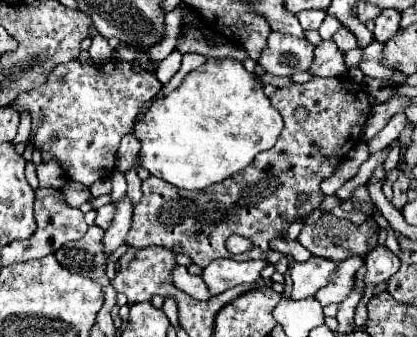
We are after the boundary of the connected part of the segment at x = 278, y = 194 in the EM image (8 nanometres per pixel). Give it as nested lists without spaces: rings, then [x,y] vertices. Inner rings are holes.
[[[314,78],[306,84],[292,84],[290,88],[278,88],[270,96],[270,102],[284,118],[282,134],[278,136],[278,142],[274,144],[272,150],[266,150],[264,154],[260,154],[256,158],[256,162],[252,162],[252,166],[248,166],[246,170],[236,174],[236,178],[228,178],[228,182],[220,182],[220,186],[208,186],[208,190],[176,190],[176,186],[168,186],[168,182],[164,182],[156,176],[146,178],[142,182],[144,196],[142,196],[140,204],[134,208],[132,226],[126,236],[126,244],[136,246],[136,248],[156,244],[156,246],[164,246],[172,252],[184,252],[200,268],[206,268],[212,260],[218,260],[218,258],[266,260],[266,254],[272,252],[270,242],[274,238],[286,238],[290,224],[300,222],[306,214],[310,214],[314,208],[318,208],[322,204],[326,194],[322,194],[320,182],[334,174],[342,156],[346,156],[354,148],[354,144],[360,140],[362,128],[364,128],[366,118],[372,110],[366,88],[360,82],[354,82],[352,78]],[[298,106],[304,106],[310,112],[308,120],[302,124],[298,124],[294,120],[294,110]],[[302,192],[308,194],[310,200],[304,206],[296,208],[294,206],[296,198]],[[232,234],[252,240],[254,248],[244,254],[230,254],[226,248],[226,240]]]

